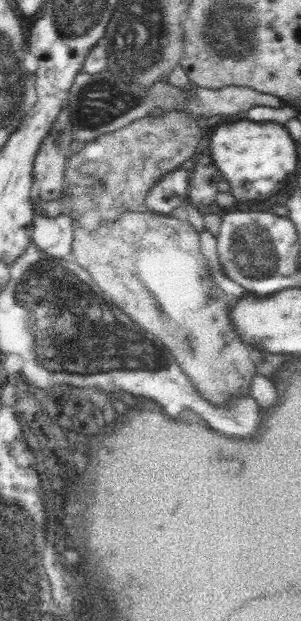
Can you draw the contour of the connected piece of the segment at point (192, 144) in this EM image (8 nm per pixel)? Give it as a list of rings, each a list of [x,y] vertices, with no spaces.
[[[170,109],[169,111],[164,111],[163,115],[152,116],[151,114],[147,114],[144,118],[136,119],[132,121],[129,125],[122,127],[114,132],[104,133],[100,135],[97,139],[93,139],[88,142],[82,143],[80,149],[71,154],[68,158],[66,168],[64,169],[64,189],[65,197],[64,200],[64,208],[65,213],[70,215],[73,221],[79,222],[84,227],[89,230],[100,229],[99,224],[101,222],[105,222],[106,225],[109,225],[111,222],[114,222],[123,212],[126,211],[144,211],[146,209],[146,195],[149,193],[149,190],[164,176],[169,172],[179,168],[185,161],[188,161],[190,157],[195,153],[195,149],[197,149],[197,145],[199,145],[199,141],[201,141],[201,128],[197,124],[197,118],[191,115],[188,111],[182,111],[182,109]]]

